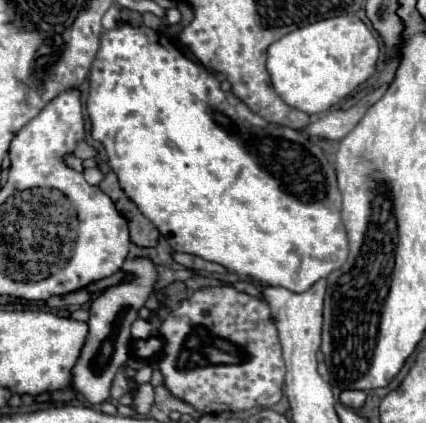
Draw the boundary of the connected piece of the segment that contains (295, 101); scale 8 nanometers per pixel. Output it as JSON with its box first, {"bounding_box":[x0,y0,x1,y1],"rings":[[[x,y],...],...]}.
{"bounding_box":[268,16,380,114],"rings":[[[336,16],[298,28],[268,48],[268,74],[278,96],[306,114],[322,114],[376,72],[380,44],[358,16]]]}

